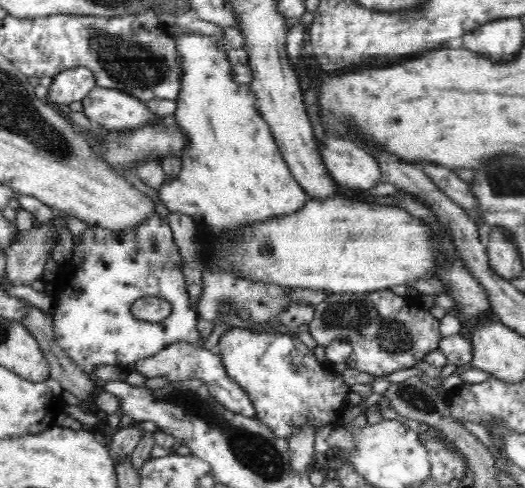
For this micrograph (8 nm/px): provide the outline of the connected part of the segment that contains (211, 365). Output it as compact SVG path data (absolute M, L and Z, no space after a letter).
M182 341L181 343L171 343L165 349L157 351L155 355L137 361L133 369L146 378L166 376L167 382L191 378L199 379L209 386L211 396L215 397L226 409L245 415L245 417L256 418L249 395L229 377L229 374L225 371L225 366L221 363L221 358L217 357L215 351L203 348L201 343L183 343Z

